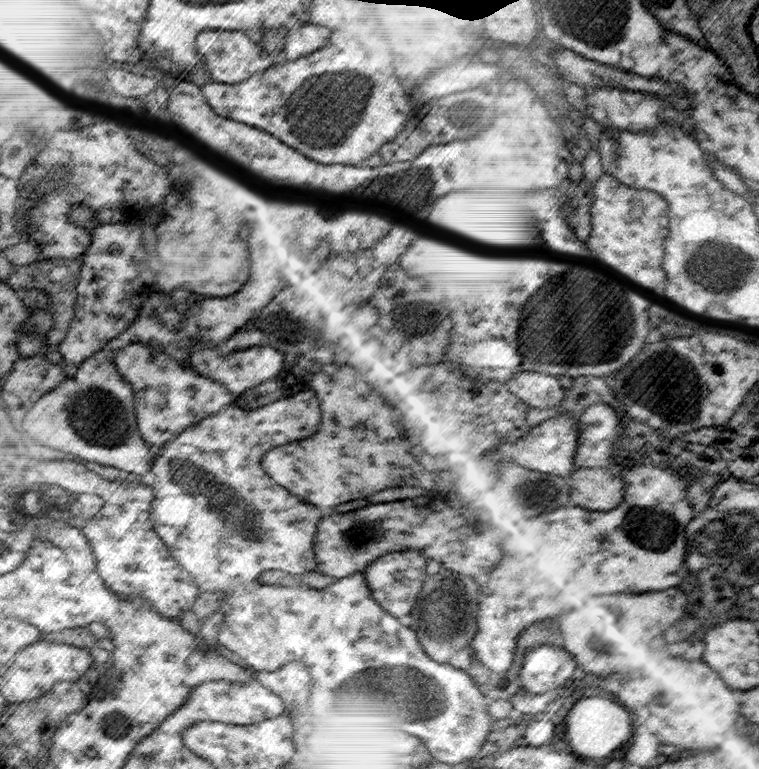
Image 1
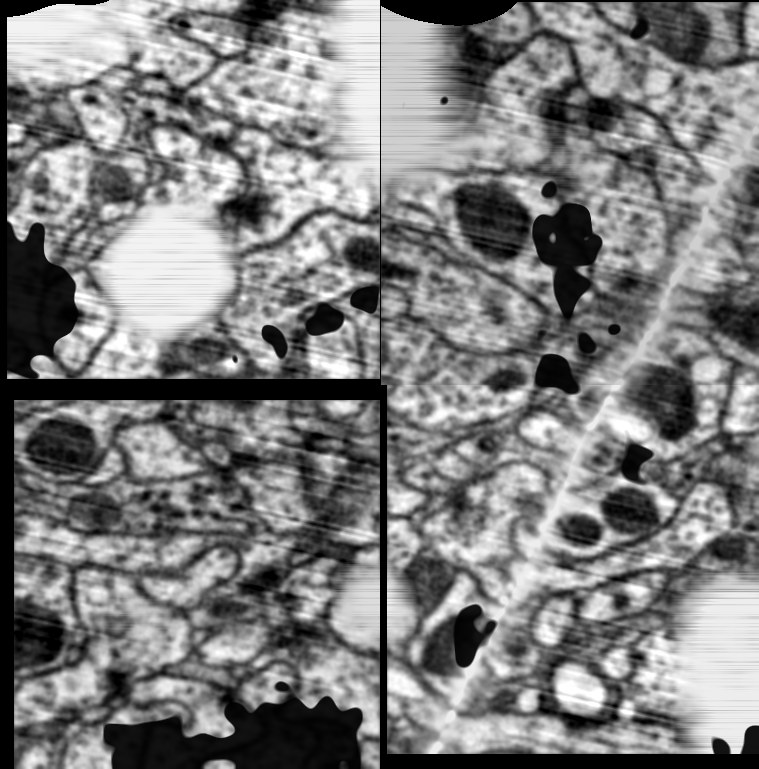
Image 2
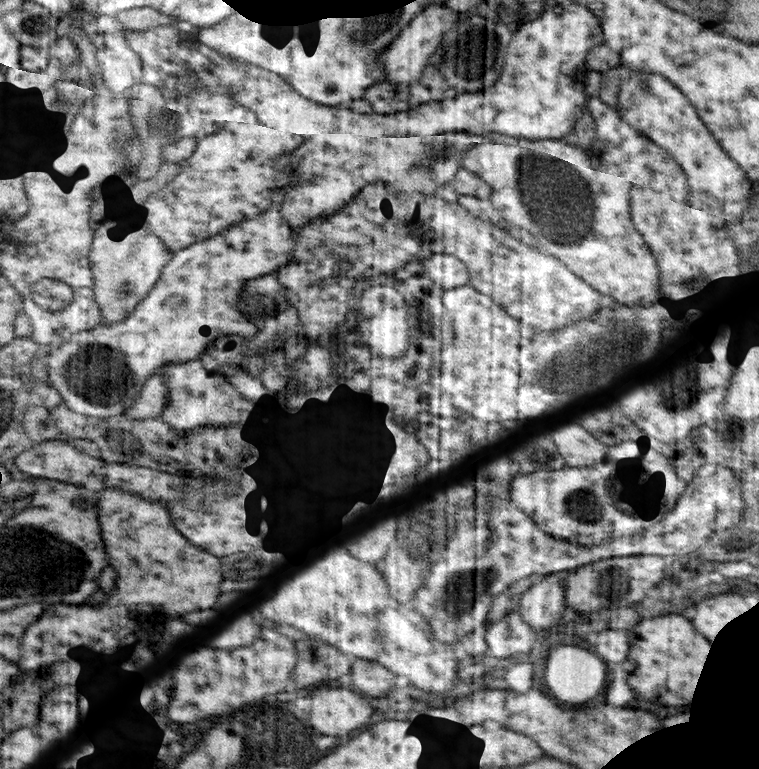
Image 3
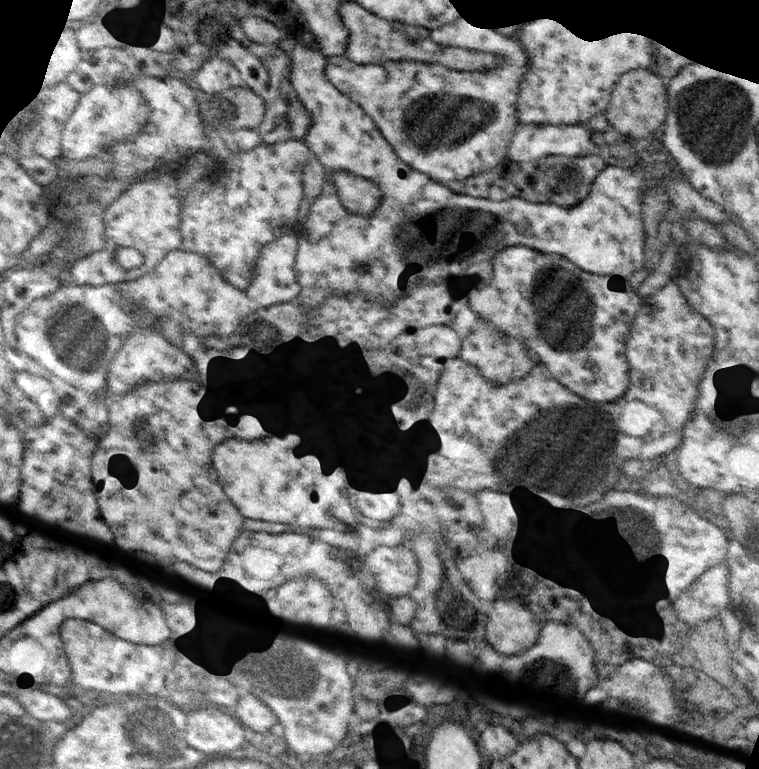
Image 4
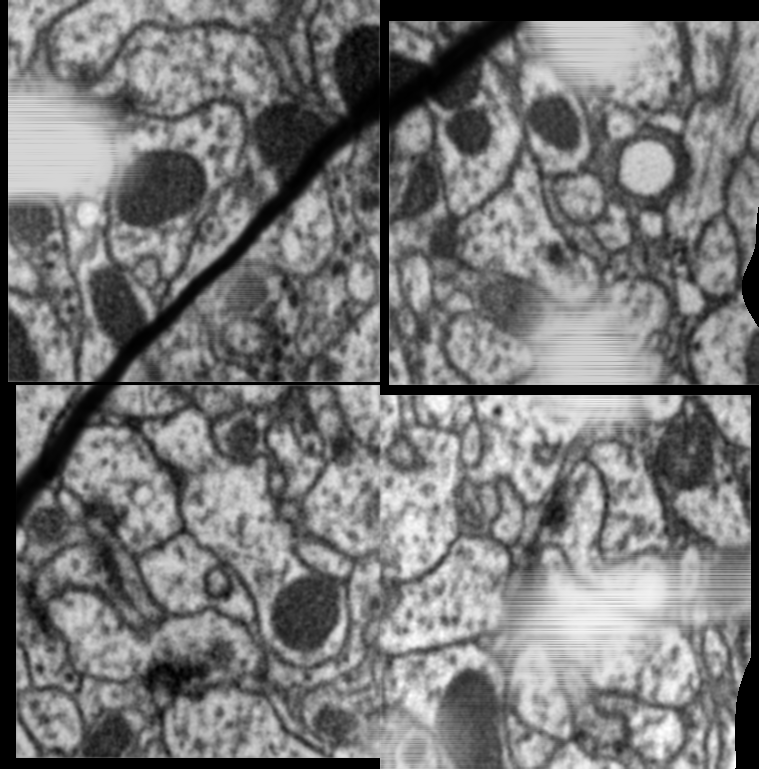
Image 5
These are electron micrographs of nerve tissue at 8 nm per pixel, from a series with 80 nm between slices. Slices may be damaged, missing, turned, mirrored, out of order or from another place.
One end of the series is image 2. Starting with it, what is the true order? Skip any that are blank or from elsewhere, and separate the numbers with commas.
2, 3, 5, 4, 1

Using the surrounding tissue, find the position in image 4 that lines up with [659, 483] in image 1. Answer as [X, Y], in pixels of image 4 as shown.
[576, 642]

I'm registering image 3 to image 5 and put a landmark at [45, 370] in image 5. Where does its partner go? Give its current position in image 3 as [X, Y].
[328, 73]

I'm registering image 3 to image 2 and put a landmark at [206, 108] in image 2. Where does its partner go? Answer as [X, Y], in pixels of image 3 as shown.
[230, 54]

